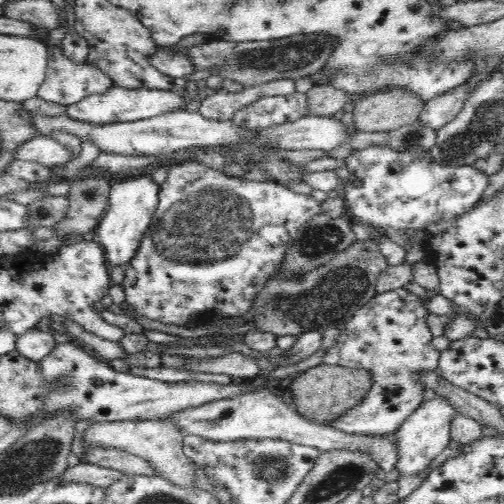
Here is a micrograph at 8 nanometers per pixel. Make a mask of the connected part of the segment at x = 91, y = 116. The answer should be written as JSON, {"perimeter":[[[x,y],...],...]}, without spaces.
{"perimeter":[[[114,86],[105,94],[96,94],[85,97],[77,104],[67,108],[67,115],[74,120],[81,120],[92,124],[131,123],[135,120],[149,119],[156,115],[163,115],[167,112],[186,110],[185,95],[174,91],[160,91],[140,88],[128,90]]]}

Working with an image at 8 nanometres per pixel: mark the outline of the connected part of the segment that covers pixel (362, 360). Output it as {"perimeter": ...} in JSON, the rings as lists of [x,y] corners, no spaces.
{"perimeter":[[[404,287],[382,294],[376,293],[373,297],[370,303],[364,304],[346,322],[345,328],[341,330],[335,344],[323,356],[323,362],[332,366],[367,370],[372,375],[370,390],[367,397],[358,406],[350,408],[340,418],[330,420],[324,425],[330,425],[330,427],[348,434],[390,436],[422,404],[425,388],[418,379],[418,372],[436,370],[441,352],[432,345],[433,334],[426,323],[426,316],[431,312],[424,306],[423,299],[425,297],[412,294]]]}

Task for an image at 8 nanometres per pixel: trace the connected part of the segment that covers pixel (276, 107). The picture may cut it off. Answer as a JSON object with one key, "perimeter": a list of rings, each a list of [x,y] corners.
{"perimeter":[[[294,92],[287,96],[264,96],[234,113],[230,121],[255,133],[272,125],[294,122],[312,115],[308,111],[308,96]]]}

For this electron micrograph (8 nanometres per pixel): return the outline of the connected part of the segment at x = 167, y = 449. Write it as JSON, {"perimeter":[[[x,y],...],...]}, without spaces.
{"perimeter":[[[168,419],[141,421],[116,421],[107,423],[93,423],[84,430],[83,444],[89,446],[103,446],[104,448],[117,448],[130,454],[140,456],[148,461],[156,475],[180,487],[189,487],[194,484],[196,465],[183,453],[184,433],[178,425],[172,425]]]}

